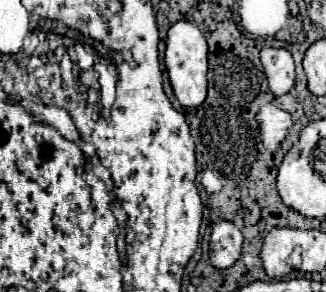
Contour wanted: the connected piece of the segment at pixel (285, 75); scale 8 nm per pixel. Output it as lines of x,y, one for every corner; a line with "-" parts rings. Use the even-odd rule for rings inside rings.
262,48
260,60
272,94
282,96
294,88
294,60
286,48

